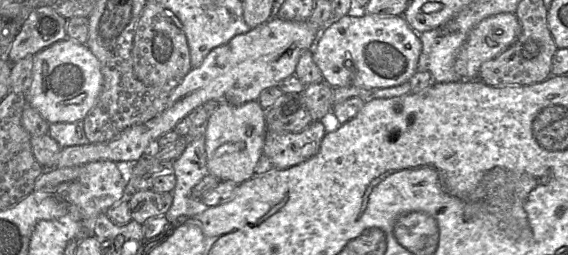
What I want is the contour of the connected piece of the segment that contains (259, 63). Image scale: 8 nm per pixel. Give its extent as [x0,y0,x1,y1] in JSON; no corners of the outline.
[55,17,322,168]

